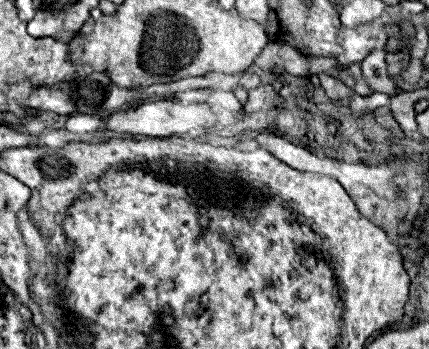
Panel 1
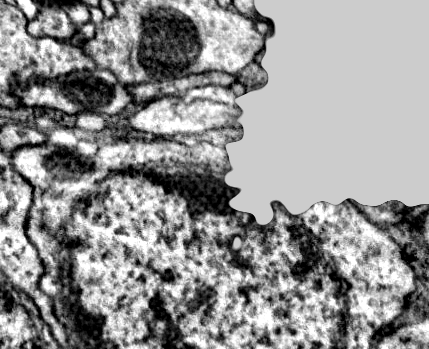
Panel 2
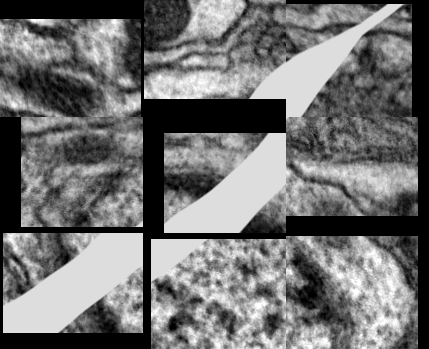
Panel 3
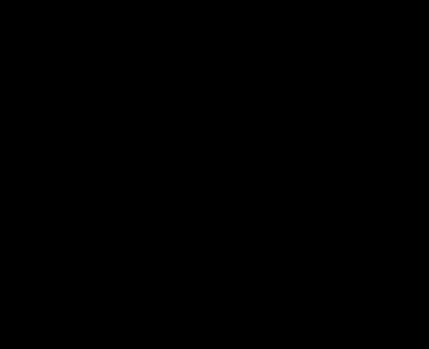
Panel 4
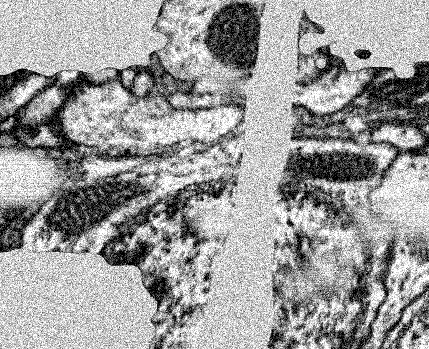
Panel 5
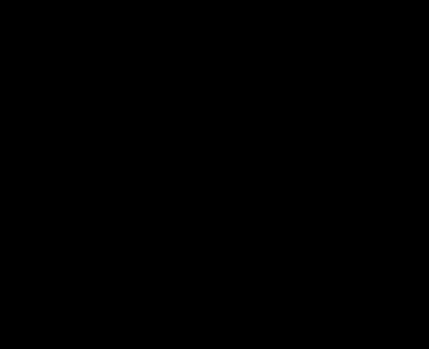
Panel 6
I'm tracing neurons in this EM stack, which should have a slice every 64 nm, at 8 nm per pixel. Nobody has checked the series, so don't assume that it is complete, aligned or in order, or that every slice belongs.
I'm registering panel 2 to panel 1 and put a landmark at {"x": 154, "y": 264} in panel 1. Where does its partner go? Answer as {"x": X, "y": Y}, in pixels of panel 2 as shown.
{"x": 151, "y": 261}

